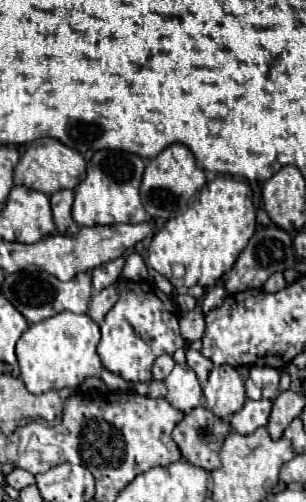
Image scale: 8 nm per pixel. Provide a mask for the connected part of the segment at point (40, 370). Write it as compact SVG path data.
M71 311L29 325L17 341L17 359L25 387L31 393L47 393L51 389L77 387L87 377L97 375L101 371L101 359L95 351L99 337L99 325L89 315L77 315Z

